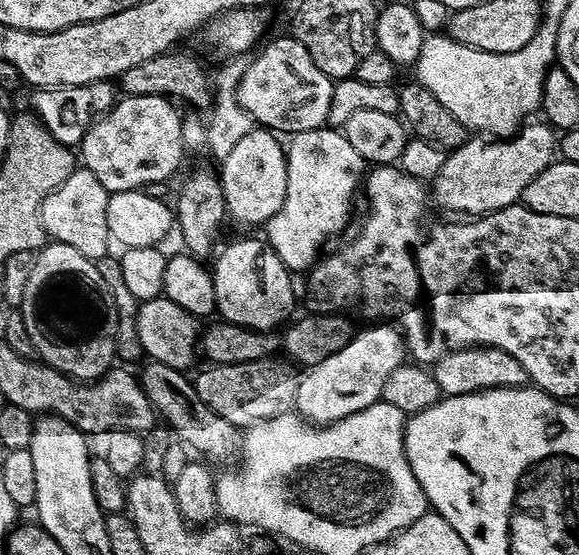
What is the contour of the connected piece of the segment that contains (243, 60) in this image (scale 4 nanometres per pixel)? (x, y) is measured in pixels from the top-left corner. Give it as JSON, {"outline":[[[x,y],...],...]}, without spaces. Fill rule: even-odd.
{"outline":[[[251,51],[241,52],[235,57],[228,58],[213,77],[214,100],[209,115],[211,119],[205,124],[195,115],[186,114],[182,118],[181,130],[183,131],[183,141],[186,152],[205,153],[209,151],[210,155],[217,161],[222,161],[231,153],[239,140],[250,133],[255,127],[255,122],[248,112],[238,102],[237,89],[243,79],[244,72],[251,63],[254,62],[256,54]]]}

